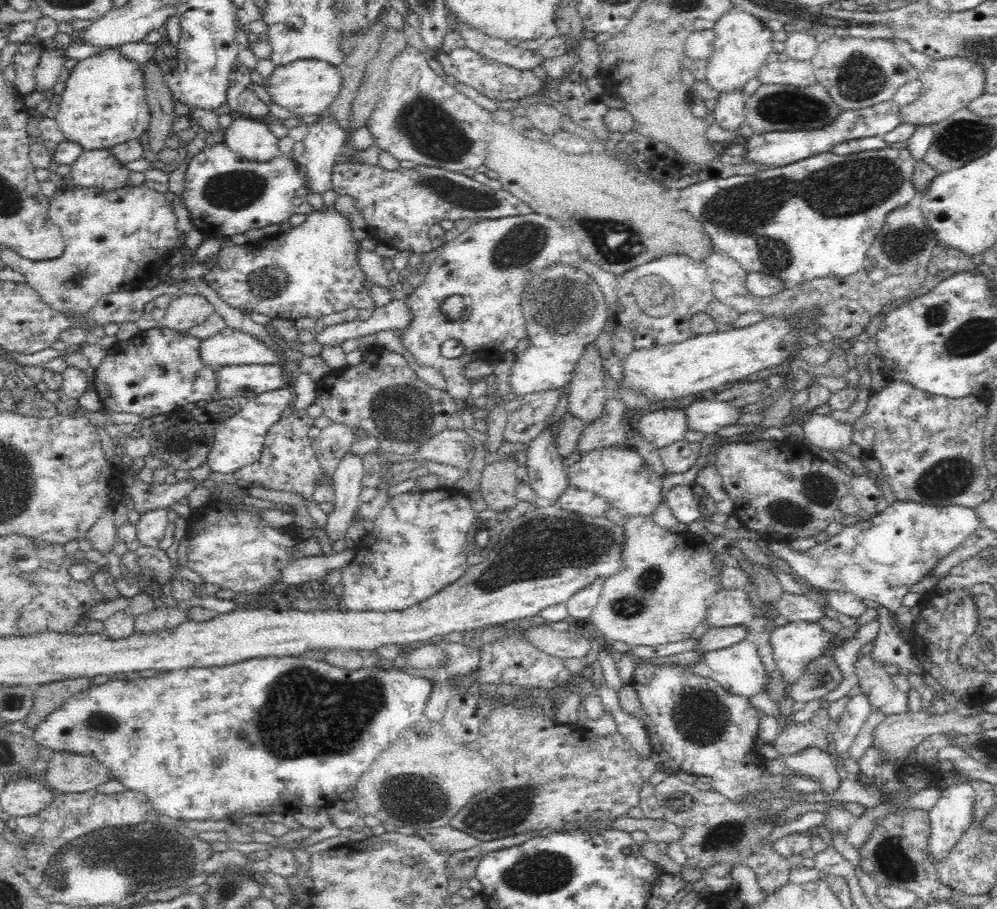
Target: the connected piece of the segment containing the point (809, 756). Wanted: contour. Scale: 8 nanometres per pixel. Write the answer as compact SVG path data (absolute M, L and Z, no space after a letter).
M810 749L804 753L781 757L781 760L785 763L788 772L811 776L812 780L817 780L821 787L820 792L832 794L841 784L836 772L839 761L831 755L831 751Z

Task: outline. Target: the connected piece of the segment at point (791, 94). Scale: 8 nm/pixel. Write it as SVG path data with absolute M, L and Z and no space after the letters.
M818 82L805 87L782 84L761 84L758 90L745 100L744 124L755 134L776 132L776 130L814 130L824 128L836 120L843 110L830 98L826 87Z

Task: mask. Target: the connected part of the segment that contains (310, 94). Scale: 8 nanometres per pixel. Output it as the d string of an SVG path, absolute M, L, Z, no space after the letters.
M300 59L277 66L267 79L265 89L270 100L298 115L320 114L326 111L341 91L342 75L336 65L316 59Z

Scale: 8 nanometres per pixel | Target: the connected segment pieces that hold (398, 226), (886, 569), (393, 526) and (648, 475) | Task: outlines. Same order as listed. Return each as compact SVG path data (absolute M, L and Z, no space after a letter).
M337 163L332 174L332 190L338 195L350 196L355 201L371 238L399 252L410 250L425 254L433 250L428 236L429 228L442 220L495 220L527 216L533 212L530 206L518 201L504 188L491 190L462 173L423 165L412 170L384 170L379 165Z
M895 501L881 513L876 512L872 518L858 521L856 524L844 524L840 533L824 542L817 543L807 551L792 551L787 542L768 541L768 550L782 560L791 574L808 580L809 588L826 591L851 592L858 598L874 600L885 606L891 614L896 614L902 606L902 598L908 594L908 588L923 580L932 568L958 548L978 527L980 519L976 509L960 505L930 506L918 502Z
M454 488L416 489L390 497L375 518L372 530L361 538L352 562L342 569L343 597L339 598L342 608L356 612L404 610L456 582L470 568L468 532L474 524L476 512L468 495Z
M609 447L598 450L592 450L583 453L577 462L565 467L569 486L574 486L580 490L586 490L596 493L598 496L610 502L611 506L622 510L626 517L648 516L656 509L661 502L662 491L660 478L652 468L638 454L634 448L628 447Z

